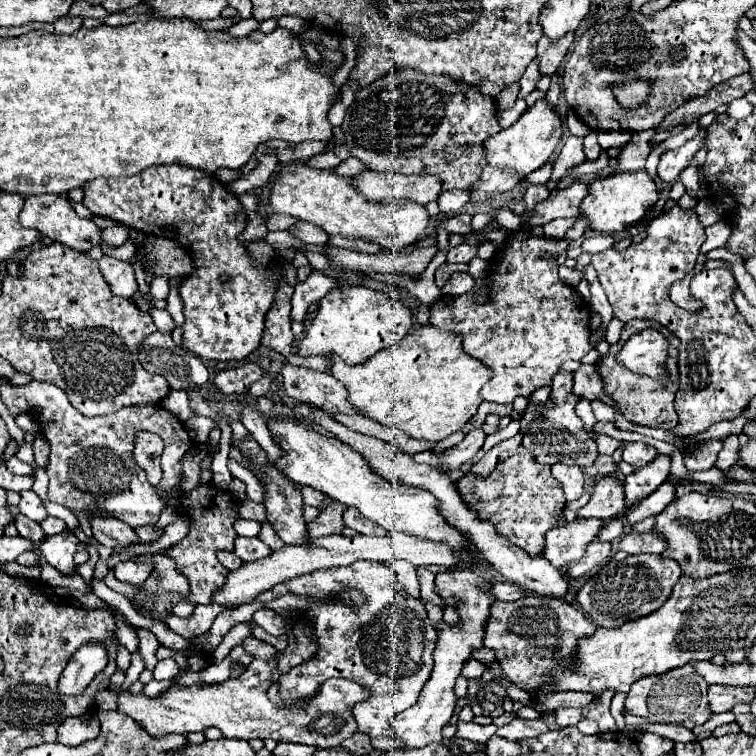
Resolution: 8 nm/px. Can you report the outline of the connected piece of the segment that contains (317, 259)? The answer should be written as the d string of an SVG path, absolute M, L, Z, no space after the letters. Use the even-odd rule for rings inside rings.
M297 248L295 251L303 252L309 260L309 265L315 270L326 271L330 267L330 263L322 254L313 253L302 248Z

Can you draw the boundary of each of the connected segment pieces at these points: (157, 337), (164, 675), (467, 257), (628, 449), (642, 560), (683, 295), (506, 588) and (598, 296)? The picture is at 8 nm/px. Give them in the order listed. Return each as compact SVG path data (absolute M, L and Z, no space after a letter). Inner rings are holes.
M156 331L148 339L144 339L144 343L140 347L140 363L142 363L142 367L146 371L164 375L168 379L168 383L170 383L172 389L188 389L192 385L202 387L208 381L208 369L204 367L204 363L200 361L200 357L198 355L192 355L184 347L178 347L172 341L172 335L170 333Z
M164 659L164 661L158 661L158 665L154 667L154 679L170 679L174 675L178 675L180 667L176 665L174 659Z
M456 245L448 251L448 263L470 263L478 253L476 245Z
M628 443L626 447L624 447L624 453L622 453L622 459L626 461L626 463L630 463L632 467L642 467L642 465L646 465L648 461L652 463L654 461L654 457L658 455L658 451L652 447L652 445L646 445L646 443Z
M640 553L640 555L628 555L622 561L610 561L606 563L596 575L592 575L586 585L578 591L576 601L580 603L580 609L586 613L588 619L592 619L594 625L598 627L618 627L630 619L638 619L640 615L648 615L652 611L642 611L642 607L646 605L648 609L652 609L650 605L654 605L654 611L662 605L662 601L666 601L672 595L672 587L676 585L676 581L680 579L682 571L678 567L678 563L674 559L666 559L662 555L648 555L648 553Z
M700 253L700 255L698 255L698 261L696 261L696 267L683 279L676 281L676 283L670 287L670 299L672 299L678 307L682 307L682 309L686 309L686 311L698 311L698 309L702 307L702 303L696 301L696 299L692 297L692 293L690 293L690 282L692 277L700 272L704 261L706 261L706 255Z
M492 581L492 595L494 595L496 599L500 599L500 601L512 601L512 599L524 597L522 589L516 587L514 583L508 583L508 581L504 581L504 583Z
M586 265L586 279L590 281L590 291L592 291L590 305L592 305L592 309L602 317L600 331L606 333L606 325L608 325L610 319L612 319L612 309L610 309L610 303L608 303L608 299L606 299L606 293L604 293L602 285L598 283L598 277L596 277L596 271L594 271L592 265Z

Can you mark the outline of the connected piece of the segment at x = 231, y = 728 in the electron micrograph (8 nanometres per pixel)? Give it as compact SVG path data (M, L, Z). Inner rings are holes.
M248 635L242 645L252 655L252 663L246 673L238 679L224 683L204 683L202 687L172 685L156 697L148 697L144 691L136 695L126 689L118 693L116 711L130 715L134 721L142 723L144 729L154 737L162 737L166 733L188 733L204 731L206 727L218 727L228 739L248 741L254 737L270 737L274 741L294 741L328 749L340 747L340 743L356 731L356 721L350 707L372 697L372 691L368 687L350 679L328 679L310 699L294 703L282 701L282 705L274 705L268 699L268 687L278 663L276 647L268 641L256 639L254 635Z

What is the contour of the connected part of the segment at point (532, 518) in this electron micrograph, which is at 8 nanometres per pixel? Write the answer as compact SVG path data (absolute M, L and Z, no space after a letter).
M526 453L498 461L496 469L488 477L476 477L470 471L462 473L456 481L456 489L464 505L474 511L478 519L492 523L502 537L532 557L544 551L544 535L548 529L556 527L558 515L566 505L562 485L550 475L550 467L546 469Z

